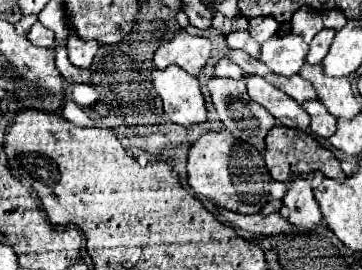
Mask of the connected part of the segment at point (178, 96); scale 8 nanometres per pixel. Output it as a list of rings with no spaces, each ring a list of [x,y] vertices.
[[[168,67],[164,71],[154,69],[154,89],[164,101],[164,113],[182,127],[192,127],[208,119],[204,95],[196,77],[188,75],[180,67]]]

